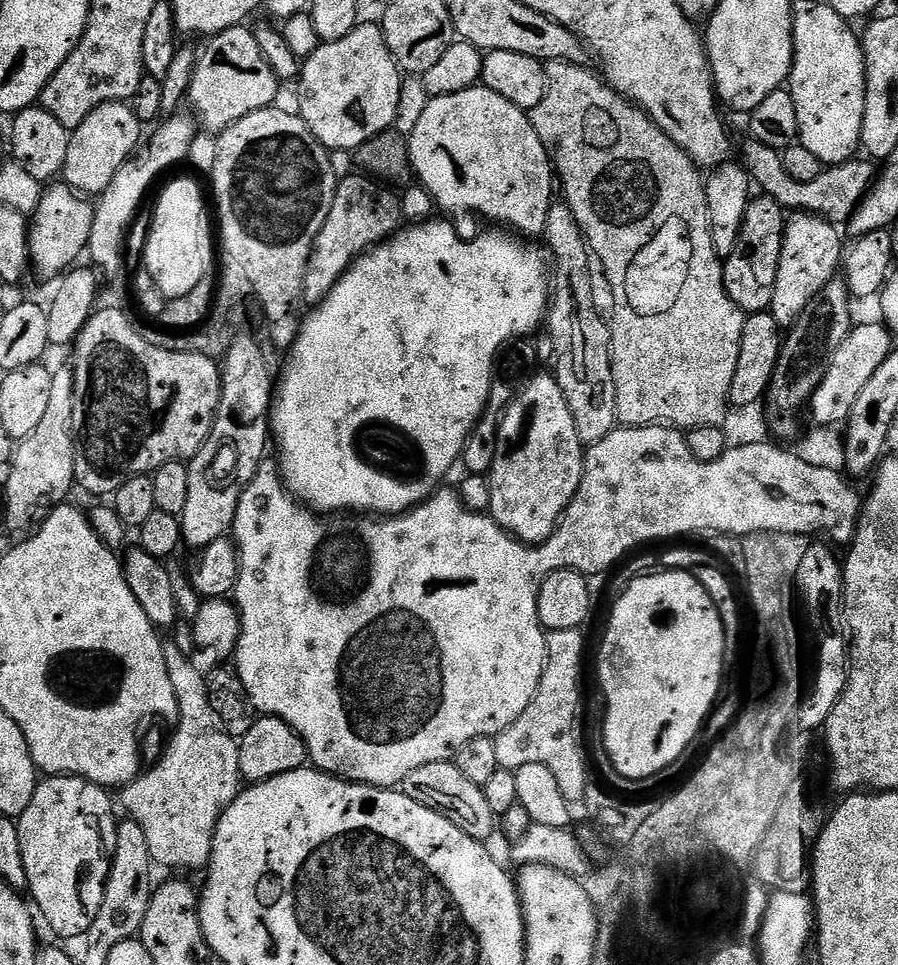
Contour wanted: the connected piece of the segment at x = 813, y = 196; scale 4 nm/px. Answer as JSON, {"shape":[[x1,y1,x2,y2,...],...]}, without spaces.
{"shape":[[751,138,745,139,743,167,748,169,749,176,752,177,755,187,763,195,774,198,780,207,792,214,807,214,809,216,820,216,823,220,837,226,847,225,852,211,860,205,868,189,871,188,874,179,874,168,867,159,853,158,845,164,825,167,818,178,813,178,810,182,797,182,786,174,782,166,780,152,774,148,768,148,764,144,758,143]]}

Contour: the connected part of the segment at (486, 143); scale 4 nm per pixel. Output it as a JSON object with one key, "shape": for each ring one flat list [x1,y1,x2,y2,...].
{"shape":[[483,84,459,91,458,94,442,95,431,97,424,112,416,123,413,132,408,135,408,149,410,150,412,170,415,179,431,194,436,202,436,207,441,213,444,212,477,212,480,216,485,216,488,220,493,220,493,225,503,226,508,230,515,230,528,238,543,237,546,218,550,214,554,203,552,197,552,184,554,188,554,164,549,147,544,144,534,130,531,117,525,112,525,109,516,107,500,94,485,87]]}

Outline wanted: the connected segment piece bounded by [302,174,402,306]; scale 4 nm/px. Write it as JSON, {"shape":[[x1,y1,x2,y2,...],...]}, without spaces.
{"shape":[[351,174,337,183,334,206,330,206,330,214,326,222,322,222,322,230,318,230,318,238,314,238,314,246,306,262,302,297,305,305,321,304,353,260,387,240,401,227,400,196,392,193,391,187,383,186,383,183,365,174]]}

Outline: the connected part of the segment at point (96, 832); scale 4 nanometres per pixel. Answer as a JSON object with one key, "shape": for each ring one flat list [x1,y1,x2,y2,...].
{"shape":[[48,776,37,783,34,790,34,798,30,798,30,806,16,820,18,826,18,838,22,842,22,862,26,866,26,878,28,879,27,891,32,892,30,900,33,905,44,915,44,920,60,936,80,936,83,937,94,926,94,918,98,918,98,910,102,910,102,898,106,890,108,881,108,871,112,869,110,857,116,850,116,825,118,816,112,813,112,800,107,791,101,788,99,784,91,784,81,776]]}

